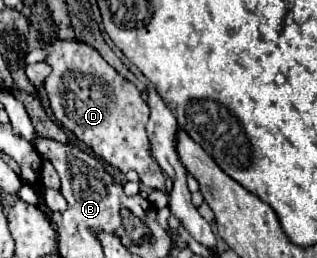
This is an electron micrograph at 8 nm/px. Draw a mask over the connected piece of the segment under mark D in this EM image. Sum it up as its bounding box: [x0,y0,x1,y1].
[44,36,164,190]

